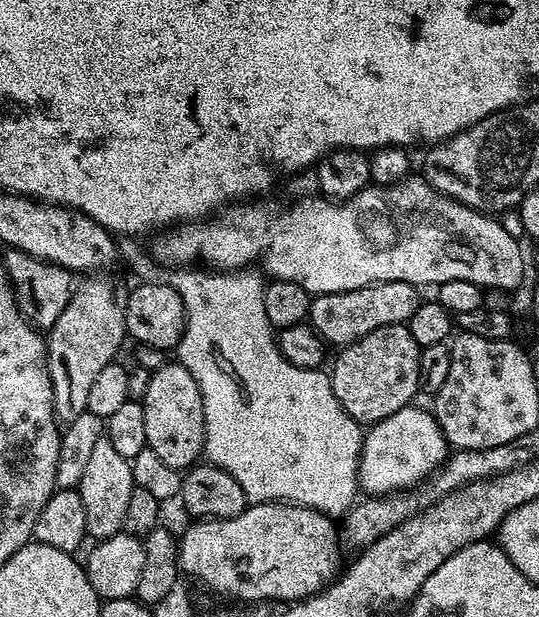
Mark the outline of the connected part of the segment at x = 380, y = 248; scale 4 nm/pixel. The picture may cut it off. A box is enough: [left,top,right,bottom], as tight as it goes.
[152,175,522,295]

